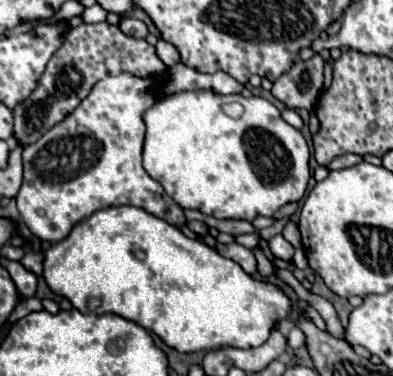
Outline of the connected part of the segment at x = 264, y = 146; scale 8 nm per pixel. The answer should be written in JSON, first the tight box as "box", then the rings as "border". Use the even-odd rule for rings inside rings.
{"box":[144,92,310,220],"border":[[[182,92],[182,94],[172,94],[162,98],[160,102],[156,102],[152,108],[148,108],[144,112],[144,122],[146,122],[146,142],[144,142],[144,170],[162,184],[162,188],[166,190],[166,194],[176,200],[182,208],[186,210],[198,210],[206,216],[214,216],[214,218],[232,218],[232,220],[254,220],[256,216],[272,216],[276,210],[280,210],[284,204],[290,202],[300,202],[308,190],[308,180],[310,180],[310,166],[308,166],[308,158],[310,158],[310,150],[308,144],[302,136],[300,130],[292,128],[290,124],[286,124],[282,120],[280,110],[270,104],[264,98],[258,96],[250,96],[250,98],[242,98],[240,94],[230,94],[230,96],[220,96],[220,94],[212,94],[212,92]],[[238,102],[242,104],[244,112],[240,118],[232,118],[228,116],[222,106]]]}

